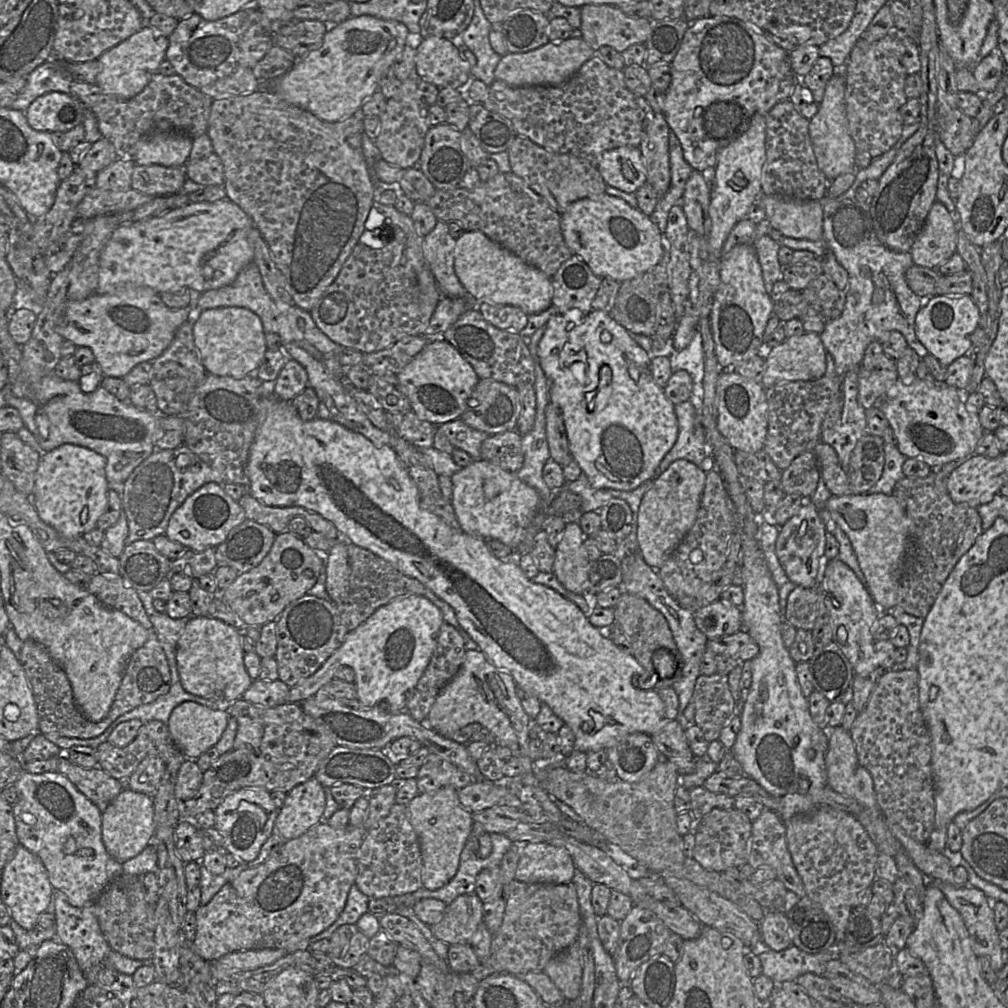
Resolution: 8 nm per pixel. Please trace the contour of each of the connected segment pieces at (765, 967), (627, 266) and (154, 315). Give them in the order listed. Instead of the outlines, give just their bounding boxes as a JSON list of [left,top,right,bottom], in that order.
[[743,945,836,989],[561,193,663,283],[57,287,196,378]]

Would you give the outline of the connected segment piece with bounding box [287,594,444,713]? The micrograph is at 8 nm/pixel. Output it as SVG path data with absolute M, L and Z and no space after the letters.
M411 594L393 599L349 631L341 646L314 674L290 687L287 702L301 704L335 678L341 666L349 666L354 670L357 699L363 706L381 707L391 713L405 711L435 651L443 622L441 610L424 595Z

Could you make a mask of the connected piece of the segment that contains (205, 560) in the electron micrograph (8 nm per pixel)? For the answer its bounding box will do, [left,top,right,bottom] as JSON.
[171,547,218,580]

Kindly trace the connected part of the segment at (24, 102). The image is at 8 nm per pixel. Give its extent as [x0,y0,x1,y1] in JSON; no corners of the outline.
[10,57,76,113]

